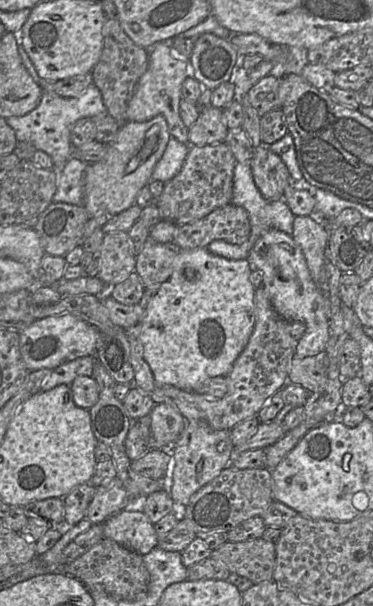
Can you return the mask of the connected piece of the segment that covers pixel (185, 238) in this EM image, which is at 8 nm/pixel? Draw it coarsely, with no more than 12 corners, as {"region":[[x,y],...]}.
{"region":[[229,203],[177,226],[184,250],[215,240],[241,245],[250,234],[247,211]]}

